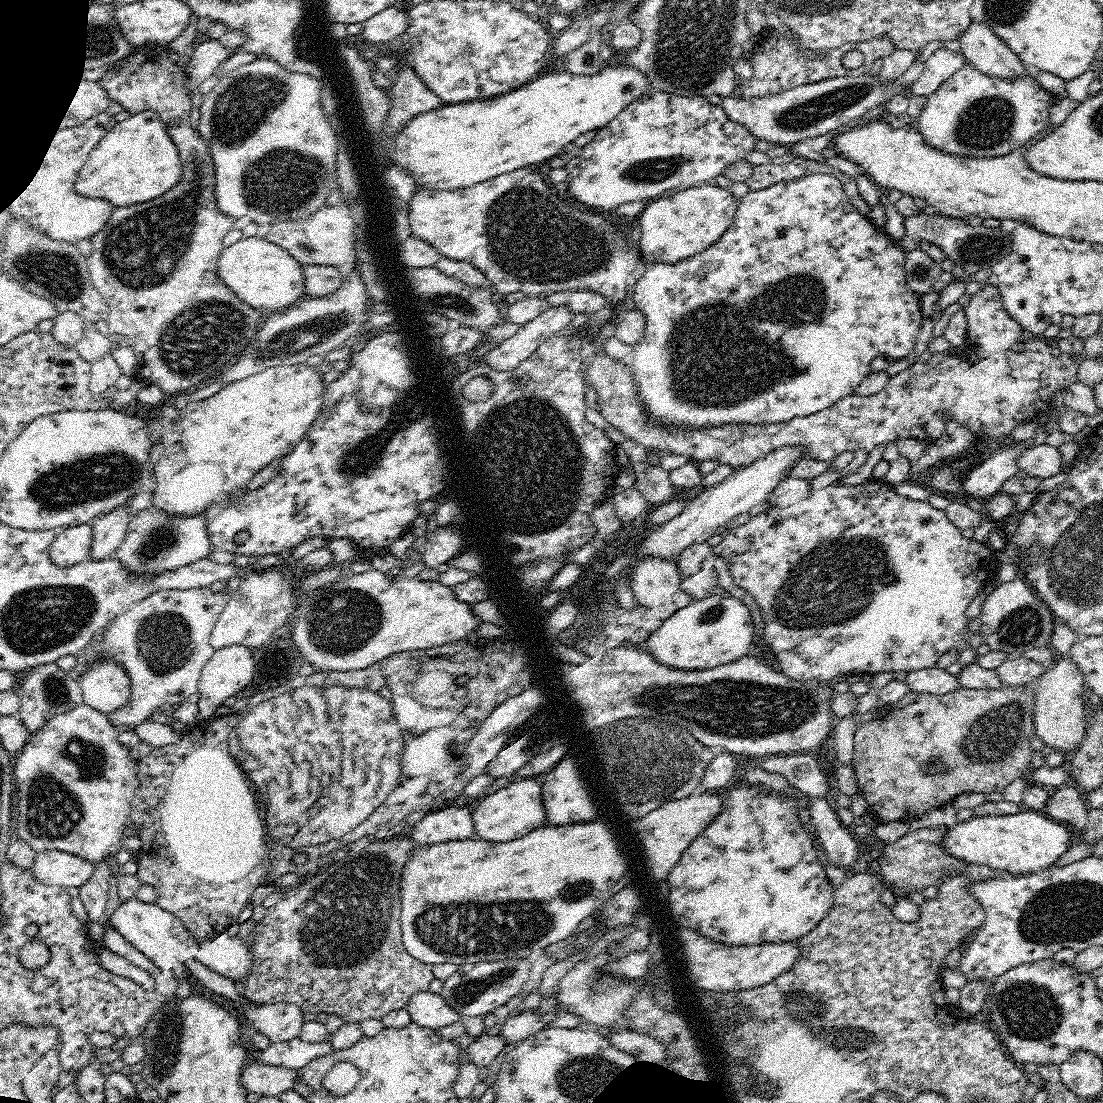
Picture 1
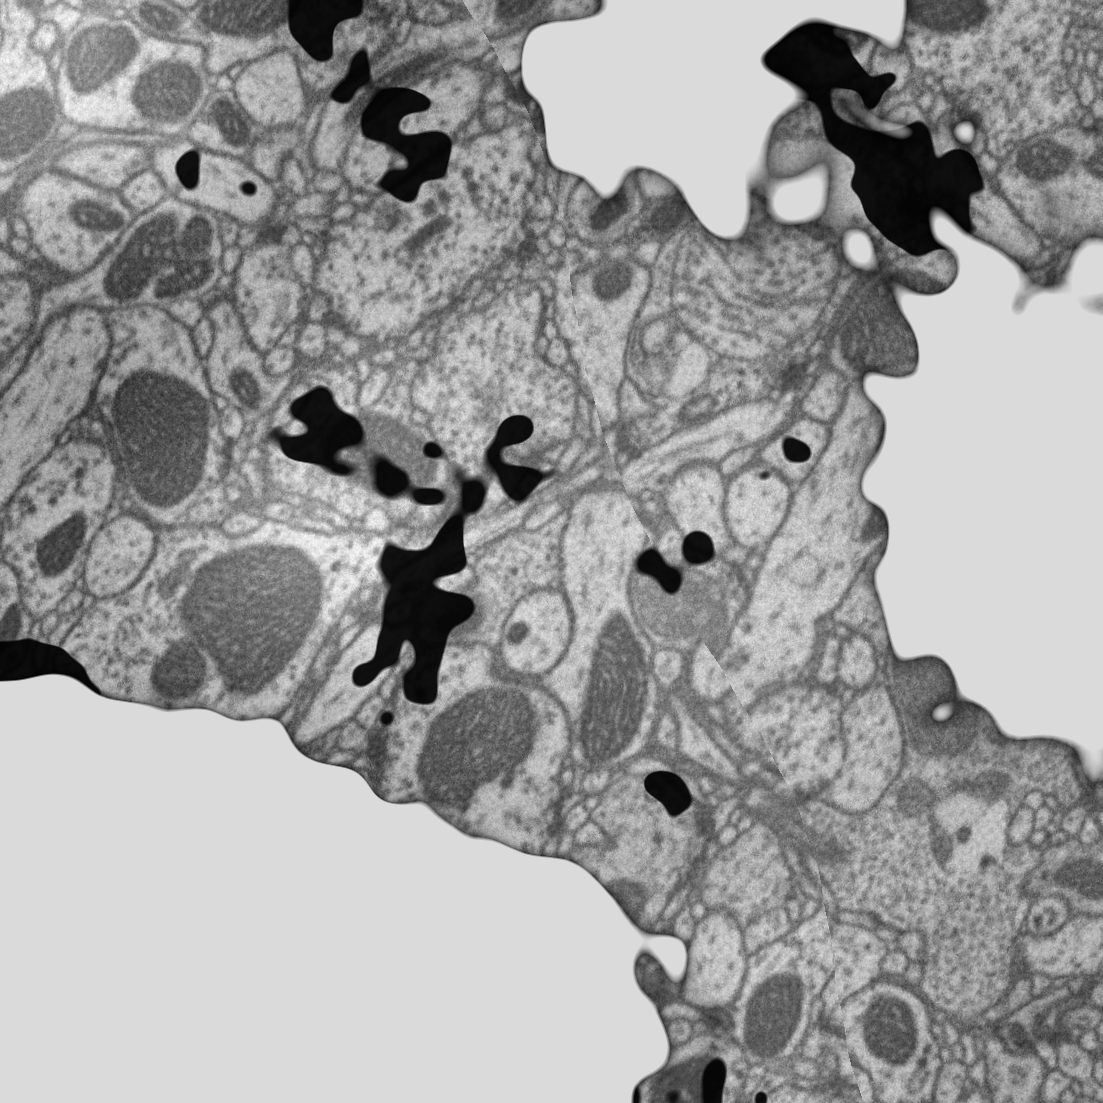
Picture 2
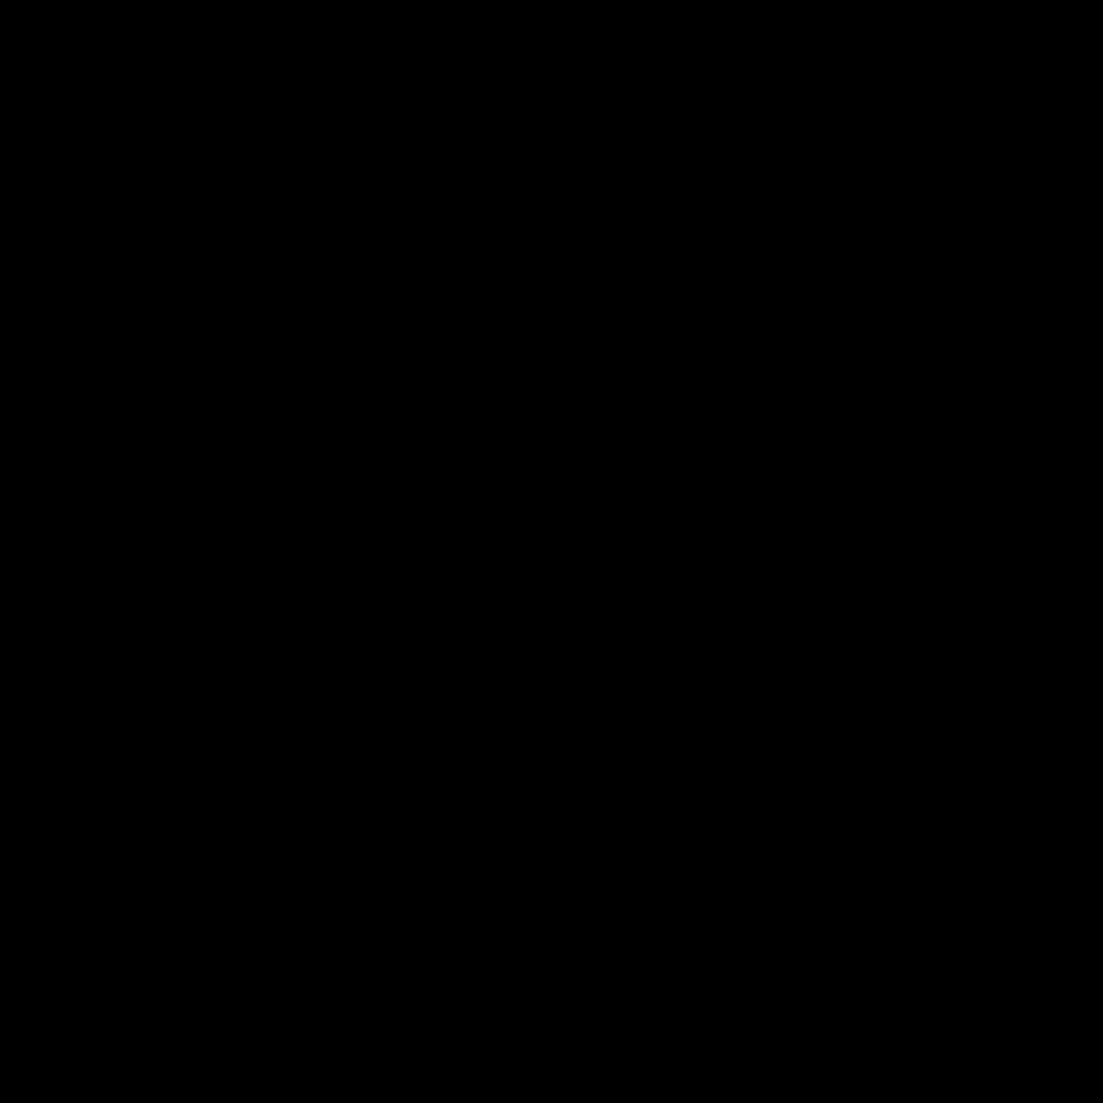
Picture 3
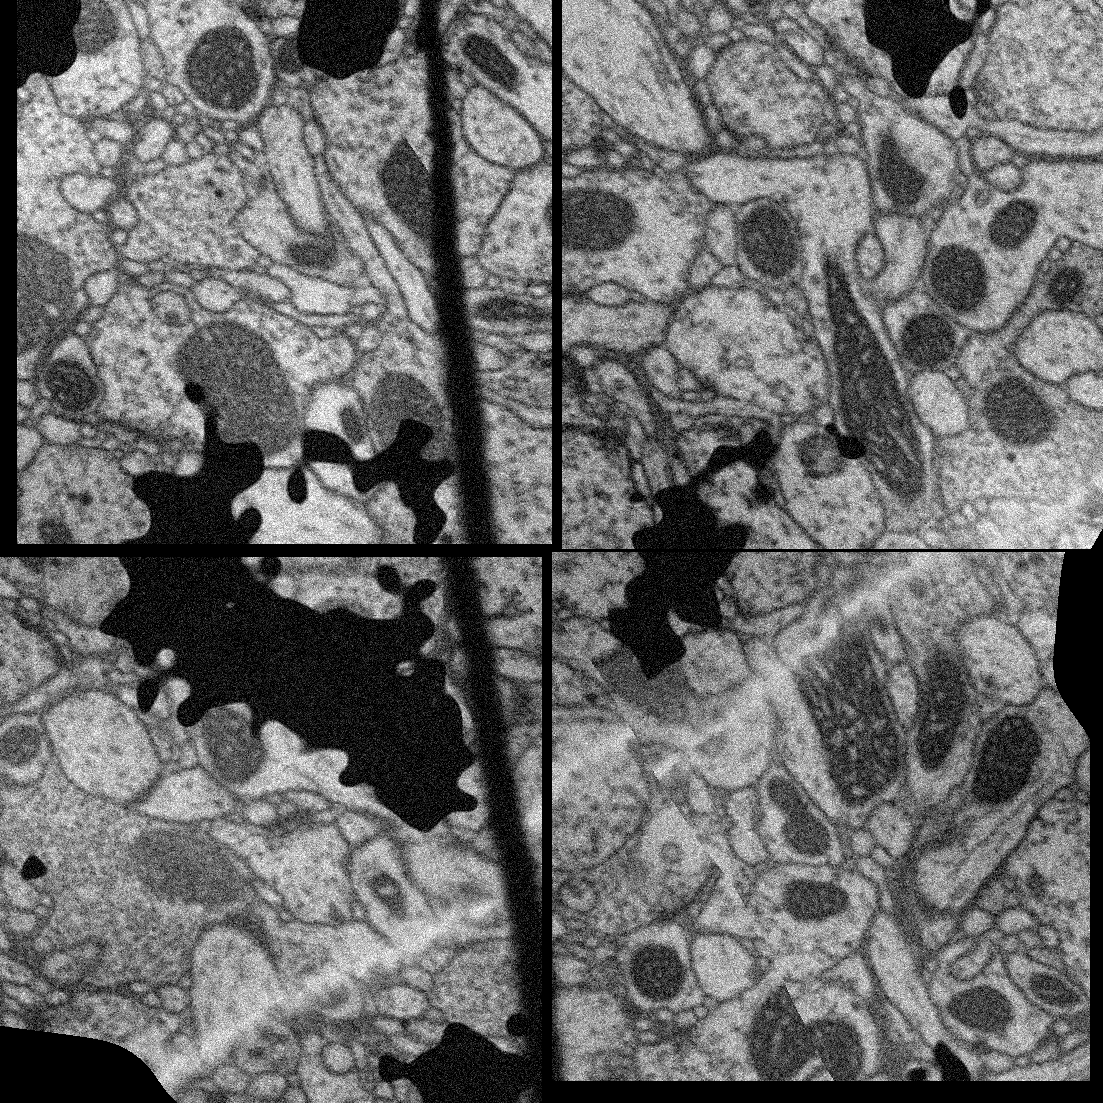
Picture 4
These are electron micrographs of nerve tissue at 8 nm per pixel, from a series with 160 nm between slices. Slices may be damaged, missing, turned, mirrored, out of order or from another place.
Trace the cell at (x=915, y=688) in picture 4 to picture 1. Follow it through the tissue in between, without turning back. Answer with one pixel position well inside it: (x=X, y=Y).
(x=73, y=546)

